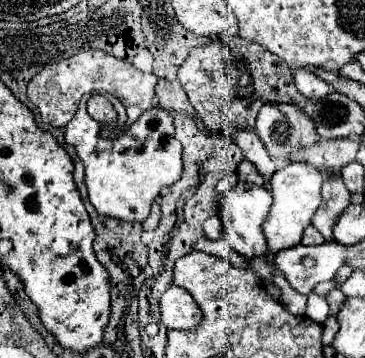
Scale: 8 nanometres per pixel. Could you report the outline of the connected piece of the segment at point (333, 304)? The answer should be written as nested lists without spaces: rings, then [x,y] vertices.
[[[328,291],[326,293],[326,301],[328,301],[328,305],[330,305],[330,313],[338,313],[340,311],[340,307],[344,305],[344,301],[346,301],[346,297],[344,297],[344,293],[340,291]]]

